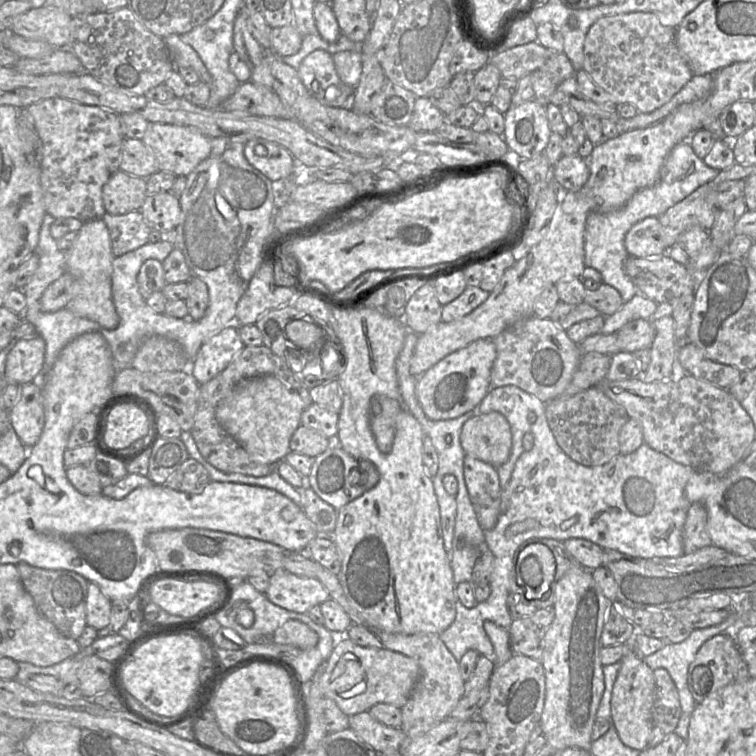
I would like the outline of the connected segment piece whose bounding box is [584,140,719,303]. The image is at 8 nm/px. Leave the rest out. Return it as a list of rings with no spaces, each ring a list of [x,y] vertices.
[[[688,140],[677,144],[667,156],[656,184],[637,191],[619,209],[591,213],[588,216],[585,230],[585,265],[598,270],[602,275],[602,282],[616,288],[624,303],[630,301],[639,291],[625,271],[625,263],[629,258],[625,247],[627,232],[634,224],[647,217],[661,216],[698,187],[714,179],[718,172],[695,154]]]

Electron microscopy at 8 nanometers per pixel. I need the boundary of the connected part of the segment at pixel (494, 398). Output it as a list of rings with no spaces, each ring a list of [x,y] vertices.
[[[508,385],[490,388],[476,410],[482,414],[497,411],[505,416],[510,424],[512,433],[511,453],[506,463],[497,467],[503,490],[509,484],[517,459],[525,451],[523,438],[525,434],[531,432],[529,414],[540,411],[540,414],[546,417],[546,403],[516,386]]]

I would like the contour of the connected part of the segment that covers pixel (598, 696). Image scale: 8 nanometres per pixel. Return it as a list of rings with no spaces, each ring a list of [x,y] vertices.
[[[580,565],[573,566],[562,578],[552,584],[555,617],[542,642],[541,664],[545,671],[545,701],[539,725],[547,743],[555,751],[566,748],[589,750],[592,730],[605,690],[603,664],[600,659],[601,634],[608,608],[614,601],[607,599],[592,577],[591,570]]]

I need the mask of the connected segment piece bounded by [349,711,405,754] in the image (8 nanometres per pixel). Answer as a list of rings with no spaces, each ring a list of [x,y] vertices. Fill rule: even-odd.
[[[368,711],[350,716],[349,728],[379,754],[398,751],[405,740],[405,734],[400,728],[382,724]]]

